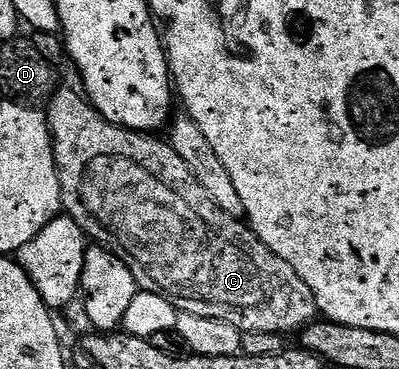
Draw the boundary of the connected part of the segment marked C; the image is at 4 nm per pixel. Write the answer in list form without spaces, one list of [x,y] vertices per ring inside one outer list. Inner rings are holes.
[[[58,87],[47,105],[49,132],[53,135],[53,157],[59,172],[61,207],[85,231],[85,235],[90,241],[96,242],[102,248],[108,248],[110,252],[116,252],[124,259],[125,265],[133,271],[133,277],[140,291],[154,292],[167,298],[167,302],[174,304],[178,312],[199,314],[203,318],[219,318],[219,322],[231,322],[231,326],[238,328],[241,333],[263,330],[278,334],[286,334],[285,332],[297,334],[306,324],[311,324],[318,319],[317,299],[315,294],[311,294],[311,286],[307,286],[307,282],[303,282],[303,278],[299,278],[299,274],[295,274],[295,270],[291,270],[291,266],[287,266],[287,262],[283,262],[283,258],[279,258],[279,254],[275,254],[275,250],[268,248],[253,233],[253,229],[244,219],[227,214],[227,210],[223,210],[213,201],[211,194],[207,194],[207,190],[203,190],[203,186],[199,186],[199,178],[195,178],[195,174],[191,174],[191,166],[187,166],[187,162],[183,162],[183,158],[179,158],[179,154],[175,154],[175,150],[168,142],[164,139],[156,140],[158,138],[156,135],[147,132],[120,128],[107,122],[107,118],[103,118],[103,114],[94,110],[92,104],[78,89],[77,92],[73,88]]]

